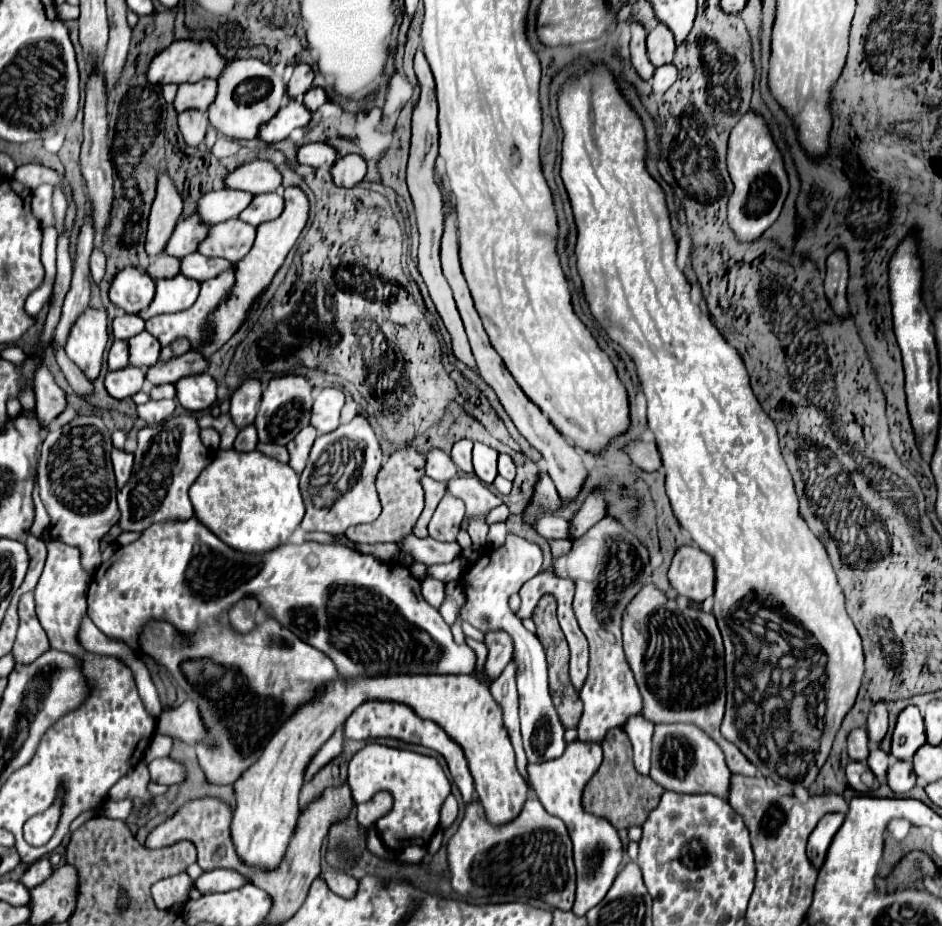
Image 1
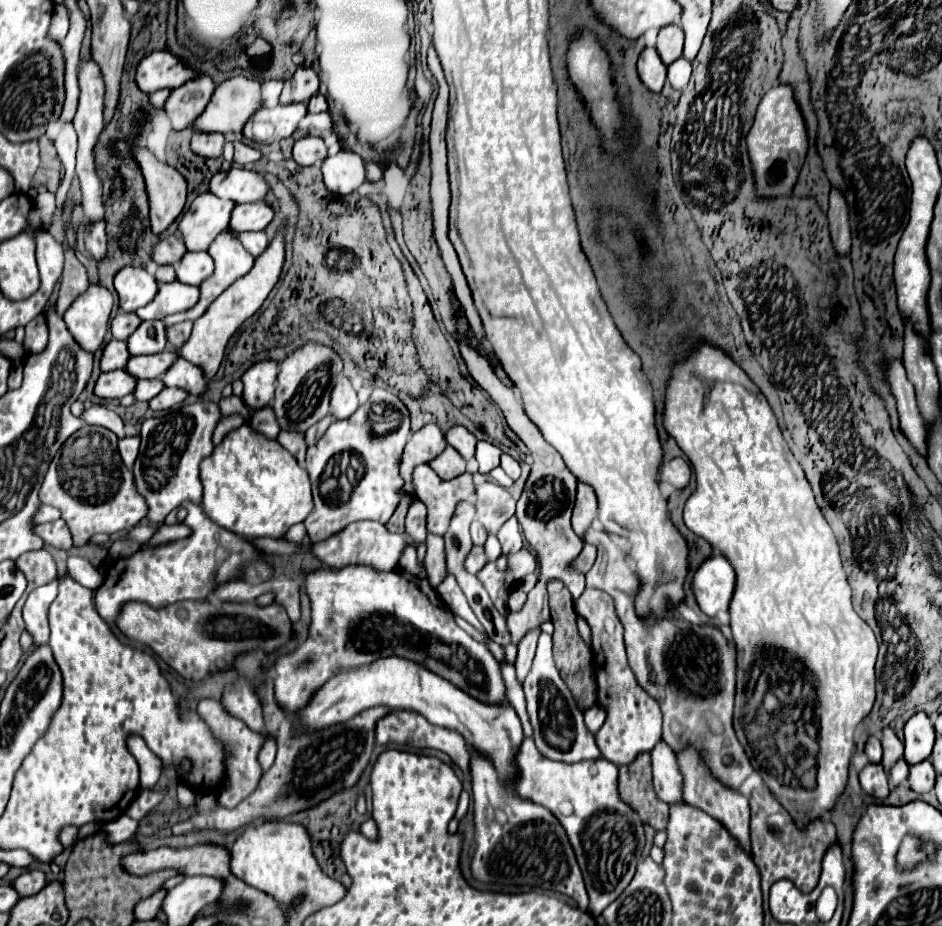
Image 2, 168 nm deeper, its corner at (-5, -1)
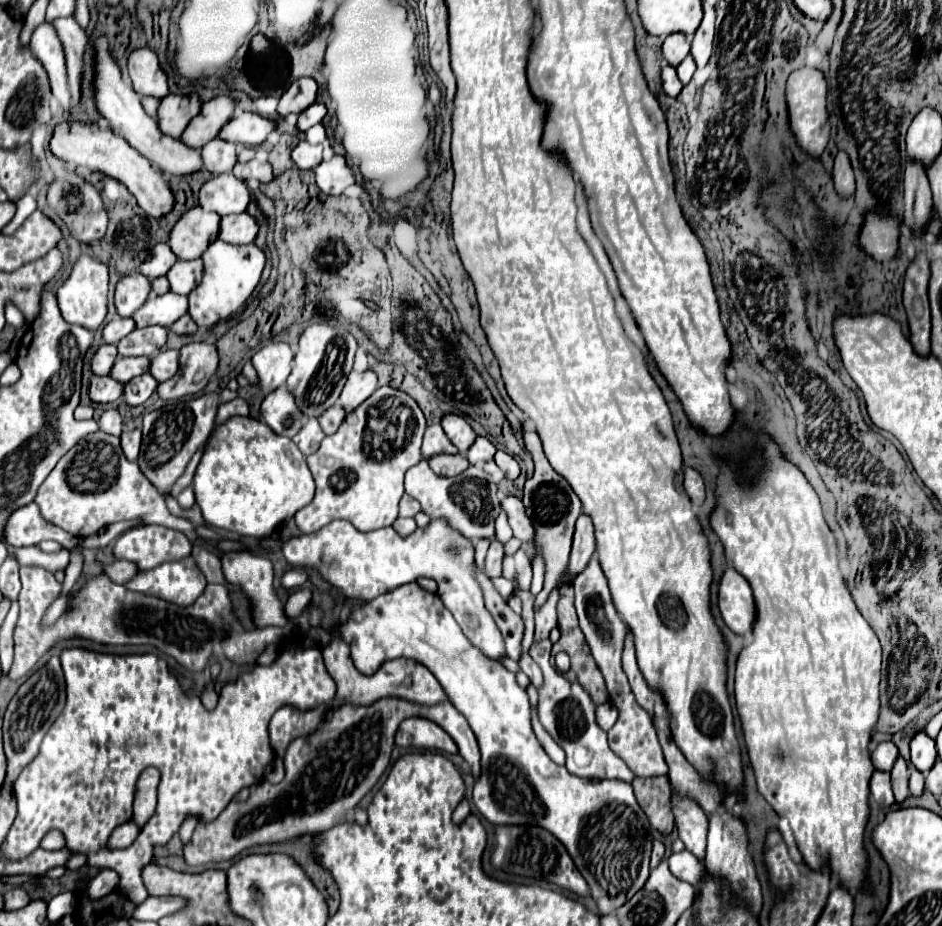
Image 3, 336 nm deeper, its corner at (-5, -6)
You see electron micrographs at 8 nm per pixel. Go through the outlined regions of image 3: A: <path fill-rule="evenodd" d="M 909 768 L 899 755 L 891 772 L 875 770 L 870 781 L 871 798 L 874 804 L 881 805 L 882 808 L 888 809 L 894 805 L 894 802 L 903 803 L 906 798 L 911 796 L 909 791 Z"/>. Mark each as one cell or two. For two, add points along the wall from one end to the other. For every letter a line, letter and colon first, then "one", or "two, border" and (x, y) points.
A: two, border (890, 772), (890, 784), (895, 800)

